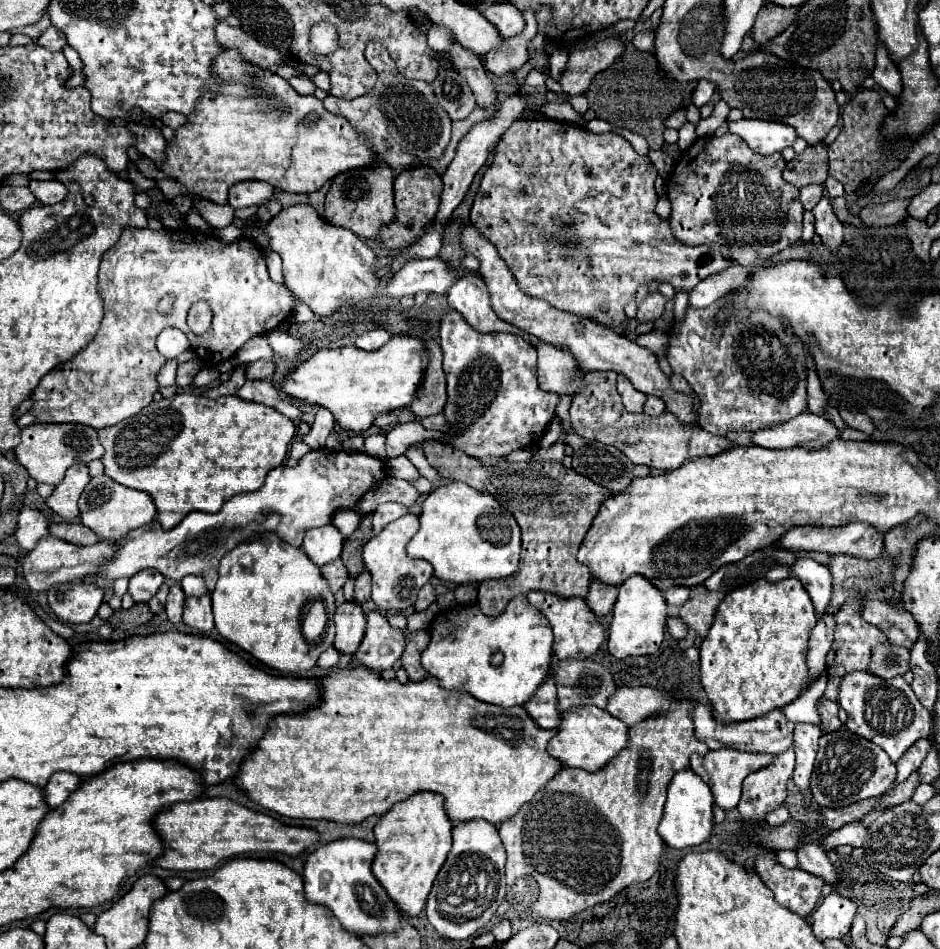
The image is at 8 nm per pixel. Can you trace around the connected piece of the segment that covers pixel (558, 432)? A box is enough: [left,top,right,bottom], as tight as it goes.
[540,417,562,449]

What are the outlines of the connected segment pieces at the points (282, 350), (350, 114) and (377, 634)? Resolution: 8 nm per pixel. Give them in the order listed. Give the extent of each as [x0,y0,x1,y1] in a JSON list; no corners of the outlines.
[[267,329,304,359],[324,41,450,169],[356,611,404,671]]

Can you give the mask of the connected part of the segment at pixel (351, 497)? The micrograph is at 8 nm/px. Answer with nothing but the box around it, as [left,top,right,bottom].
[98,449,386,591]

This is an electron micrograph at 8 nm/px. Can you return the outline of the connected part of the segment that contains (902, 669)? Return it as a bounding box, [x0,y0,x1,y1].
[868,647,910,679]

